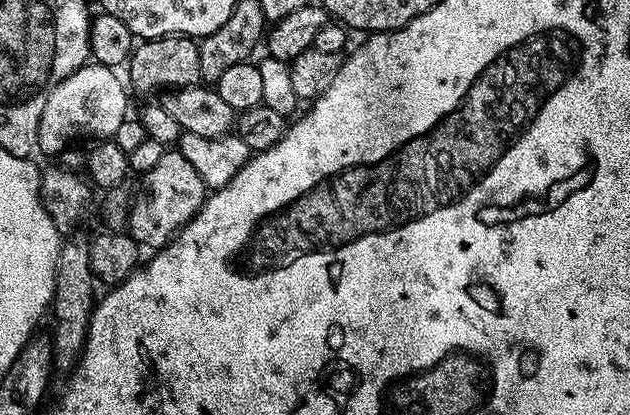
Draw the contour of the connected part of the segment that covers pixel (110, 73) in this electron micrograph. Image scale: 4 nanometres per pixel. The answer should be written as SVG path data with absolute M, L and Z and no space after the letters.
M91 61L60 81L57 89L49 93L49 101L45 101L45 113L41 113L39 151L42 154L58 156L75 143L74 139L83 139L86 135L92 135L95 141L114 137L121 123L129 117L128 88L124 80L122 83L115 75L118 74L112 68Z

